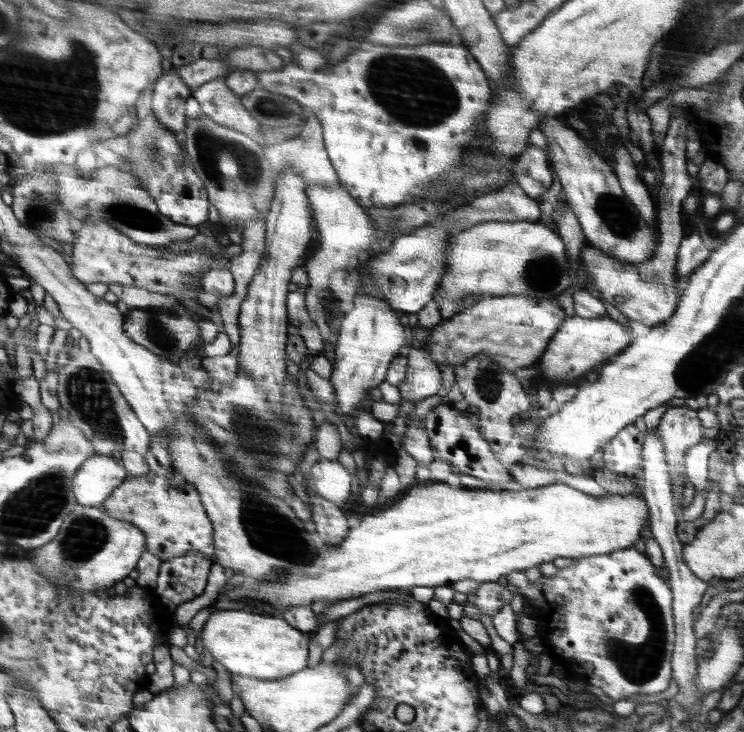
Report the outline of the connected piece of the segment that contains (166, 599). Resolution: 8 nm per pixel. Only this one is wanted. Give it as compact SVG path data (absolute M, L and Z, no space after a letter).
M190 552L184 556L162 561L157 585L162 605L173 612L179 604L184 604L200 596L206 588L210 566L213 562L206 560L202 552Z

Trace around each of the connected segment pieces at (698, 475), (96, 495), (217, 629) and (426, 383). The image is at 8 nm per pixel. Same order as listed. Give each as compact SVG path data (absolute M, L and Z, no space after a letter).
M706 437L698 444L690 446L686 452L686 477L694 484L696 494L702 493L705 497L710 489L710 484L707 482L709 457L715 452L716 447L715 440Z
M94 453L74 473L74 498L82 506L104 503L126 480L126 468L115 458Z
M216 610L201 630L209 660L221 662L230 673L258 680L280 680L308 666L310 633L292 627L281 615L264 616L246 610Z
M412 347L407 356L406 378L398 386L402 399L413 401L414 404L437 394L443 386L440 368L433 356L425 354L424 350Z

